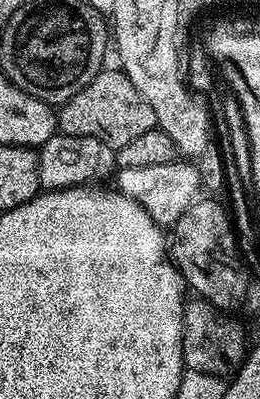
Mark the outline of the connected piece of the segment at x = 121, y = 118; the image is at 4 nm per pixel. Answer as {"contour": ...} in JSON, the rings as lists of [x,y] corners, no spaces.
{"contour":[[[104,69],[89,81],[89,85],[85,85],[85,89],[81,89],[81,93],[69,97],[69,101],[58,108],[57,127],[62,134],[97,137],[97,141],[118,149],[141,137],[141,133],[156,130],[157,124],[149,101],[137,93],[126,73],[122,69]]]}

